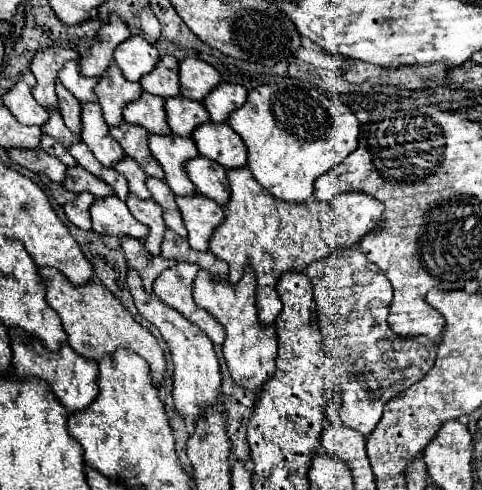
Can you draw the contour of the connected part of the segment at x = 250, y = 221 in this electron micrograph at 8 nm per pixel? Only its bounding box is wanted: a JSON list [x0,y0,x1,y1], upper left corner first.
[210,167,384,325]

